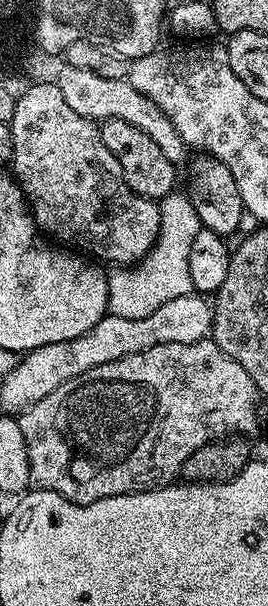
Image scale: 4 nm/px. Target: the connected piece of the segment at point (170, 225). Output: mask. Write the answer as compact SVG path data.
M175 192L161 199L160 228L154 247L146 253L141 262L129 268L118 268L109 275L110 293L109 313L125 318L148 316L160 304L179 298L194 290L192 276L188 276L188 252L196 232L203 230L203 224L196 208L185 193Z

